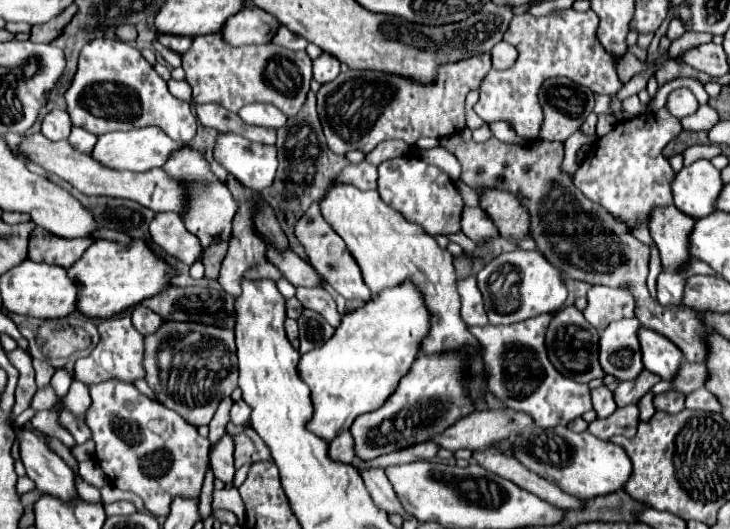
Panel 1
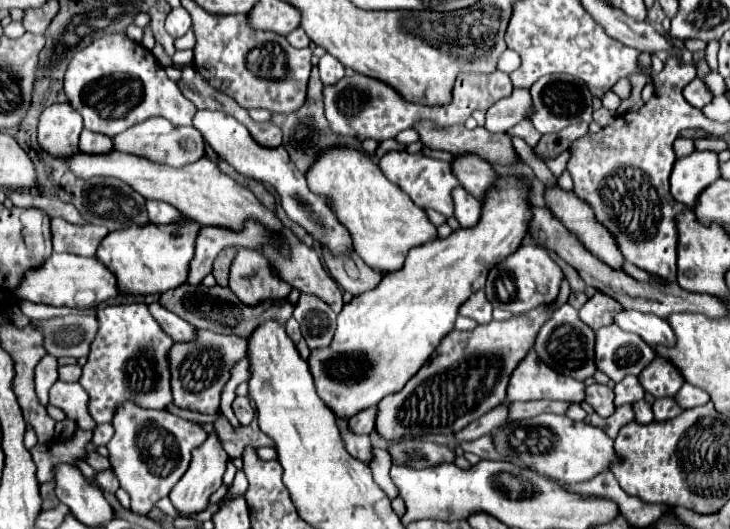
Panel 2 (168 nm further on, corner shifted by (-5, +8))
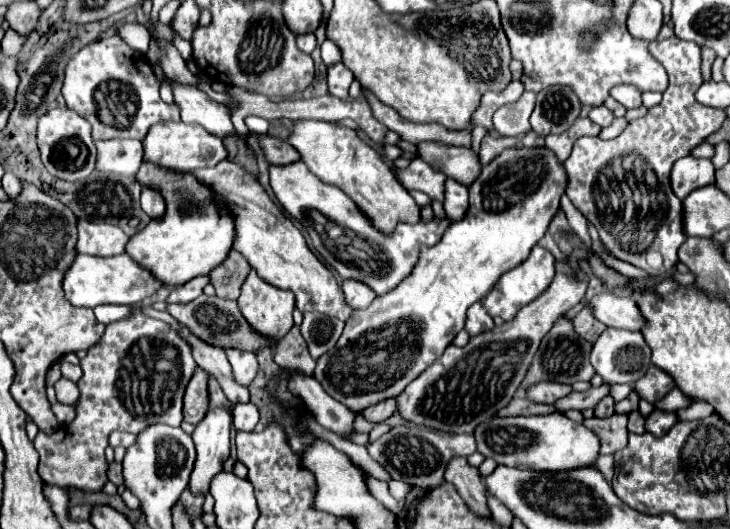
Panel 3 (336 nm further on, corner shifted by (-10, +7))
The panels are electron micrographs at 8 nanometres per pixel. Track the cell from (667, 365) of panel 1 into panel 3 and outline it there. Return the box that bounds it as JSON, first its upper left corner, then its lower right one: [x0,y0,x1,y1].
[588,292,646,332]

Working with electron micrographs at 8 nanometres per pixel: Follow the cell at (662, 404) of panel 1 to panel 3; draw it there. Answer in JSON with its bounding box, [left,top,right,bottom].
[646,408,678,436]

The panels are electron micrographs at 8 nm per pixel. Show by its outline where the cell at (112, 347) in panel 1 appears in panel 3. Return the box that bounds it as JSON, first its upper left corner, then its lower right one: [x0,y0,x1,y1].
[34,306,196,492]

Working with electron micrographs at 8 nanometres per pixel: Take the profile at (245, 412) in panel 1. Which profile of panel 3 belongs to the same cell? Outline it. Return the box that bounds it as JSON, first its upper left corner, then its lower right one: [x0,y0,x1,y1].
[232,402,260,432]

